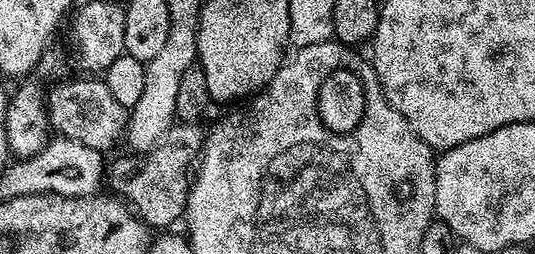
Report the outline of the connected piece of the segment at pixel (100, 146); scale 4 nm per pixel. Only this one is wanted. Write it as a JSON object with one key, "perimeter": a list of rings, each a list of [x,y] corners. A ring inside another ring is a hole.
{"perimeter":[[[80,76],[77,82],[61,81],[47,93],[48,121],[57,135],[78,140],[86,144],[86,148],[94,148],[101,152],[108,149],[116,141],[125,137],[128,128],[129,109],[118,104],[110,94],[110,89],[104,80],[95,82],[95,77]]]}

